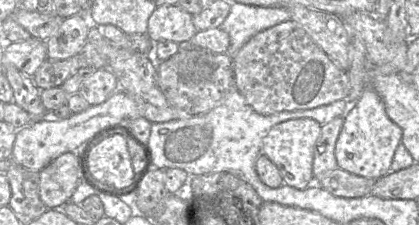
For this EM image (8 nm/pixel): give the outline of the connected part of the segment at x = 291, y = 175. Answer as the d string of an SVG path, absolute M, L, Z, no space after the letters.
M297 118L273 126L263 138L261 153L279 169L283 184L304 190L308 186L319 186L313 175L314 146L321 133L321 124L311 118Z

